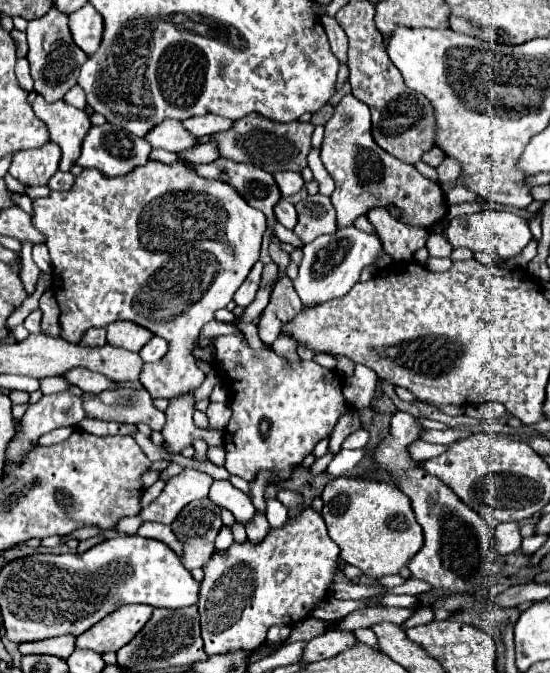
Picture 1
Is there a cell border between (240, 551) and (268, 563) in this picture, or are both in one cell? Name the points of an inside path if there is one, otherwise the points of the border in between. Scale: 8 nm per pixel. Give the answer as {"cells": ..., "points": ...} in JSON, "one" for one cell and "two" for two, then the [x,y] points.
{"cells":"one","points":[[254,559]]}

